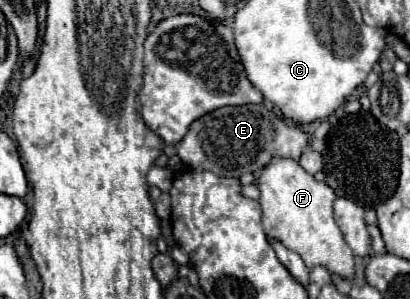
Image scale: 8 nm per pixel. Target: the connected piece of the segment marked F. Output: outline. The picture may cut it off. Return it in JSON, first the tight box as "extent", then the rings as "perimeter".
{"extent":[257,158,353,280],"perimeter":[[[277,158],[267,164],[257,182],[261,190],[259,204],[263,208],[263,228],[267,238],[279,240],[283,246],[297,252],[307,268],[325,266],[331,274],[353,280],[353,250],[345,242],[341,228],[333,218],[335,192],[325,182],[317,182],[291,158]]]}

